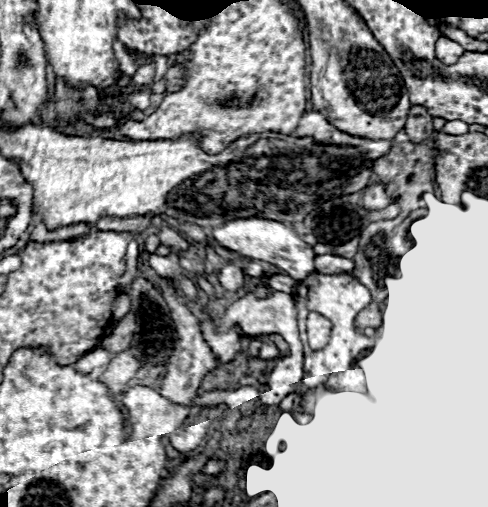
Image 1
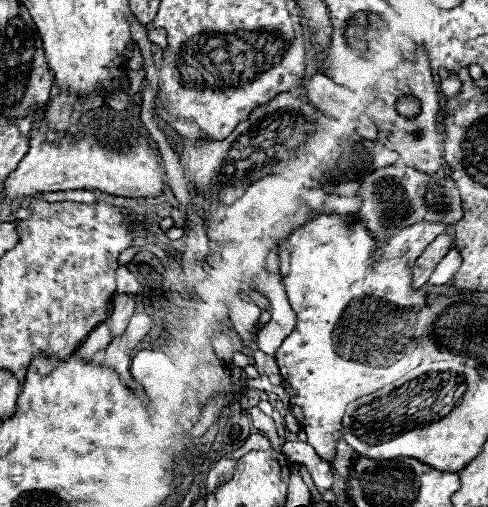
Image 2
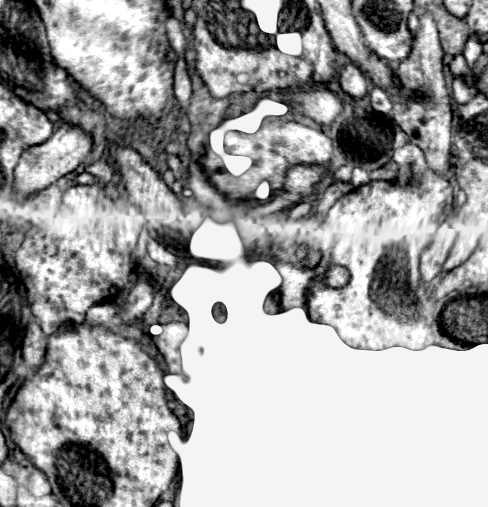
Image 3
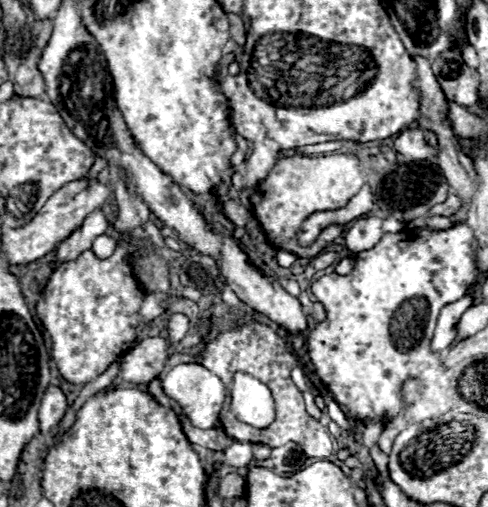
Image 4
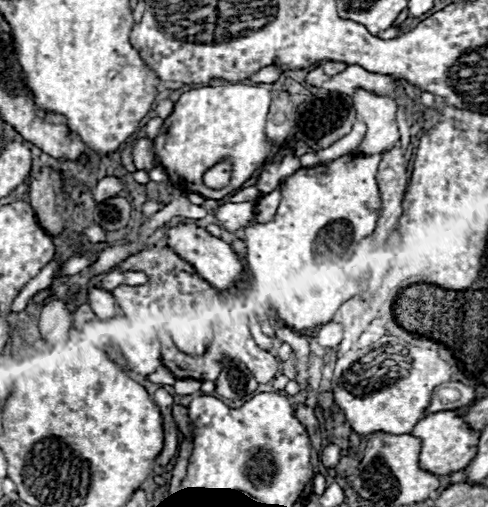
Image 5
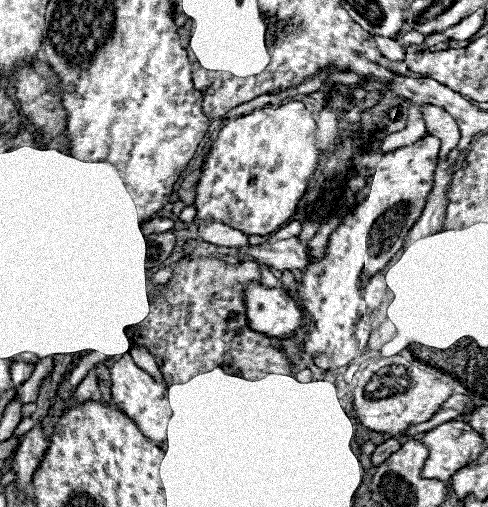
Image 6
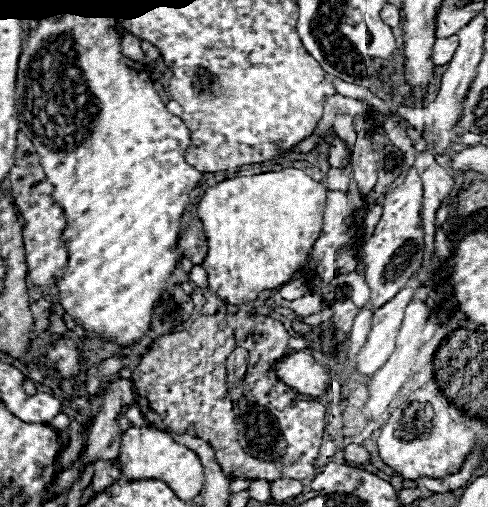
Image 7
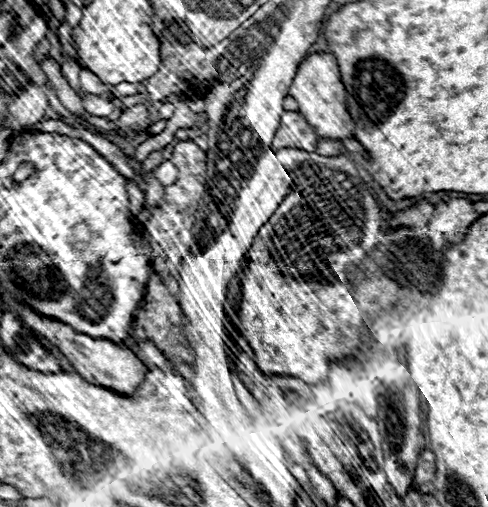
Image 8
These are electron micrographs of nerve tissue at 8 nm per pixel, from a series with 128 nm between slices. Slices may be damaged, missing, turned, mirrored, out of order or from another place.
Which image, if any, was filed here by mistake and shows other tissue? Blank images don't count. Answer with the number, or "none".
8

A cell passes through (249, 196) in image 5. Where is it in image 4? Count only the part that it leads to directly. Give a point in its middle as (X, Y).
(323, 261)

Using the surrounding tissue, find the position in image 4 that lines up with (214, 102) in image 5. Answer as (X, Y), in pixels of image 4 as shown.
(308, 164)

